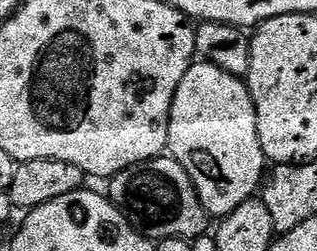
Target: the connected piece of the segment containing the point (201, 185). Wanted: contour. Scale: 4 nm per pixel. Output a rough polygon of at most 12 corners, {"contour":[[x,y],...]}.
{"contour":[[191,64],[166,146],[210,218],[268,168],[245,79]]}

